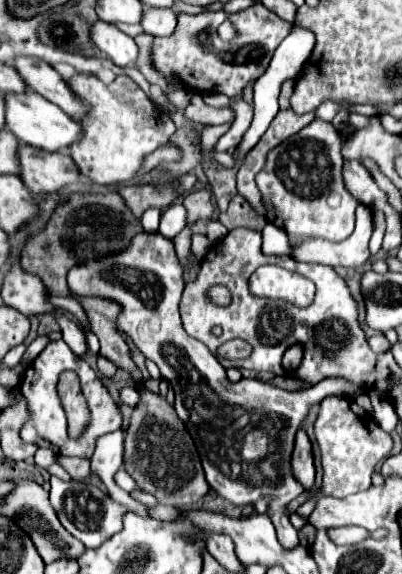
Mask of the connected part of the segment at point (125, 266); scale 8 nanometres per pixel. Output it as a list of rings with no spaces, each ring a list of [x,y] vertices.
[[[137,234],[123,254],[103,258],[103,262],[87,262],[87,266],[75,266],[69,274],[69,286],[71,292],[81,296],[119,300],[123,306],[119,330],[129,334],[145,358],[153,360],[161,376],[173,386],[177,416],[195,440],[211,490],[235,506],[255,504],[263,496],[271,496],[267,516],[277,530],[279,542],[287,548],[297,546],[297,530],[289,522],[287,512],[289,502],[305,492],[291,468],[295,434],[313,404],[329,394],[353,396],[359,388],[343,380],[323,380],[303,392],[289,392],[255,378],[231,382],[207,346],[183,330],[179,316],[183,270],[173,242],[161,234]]]

